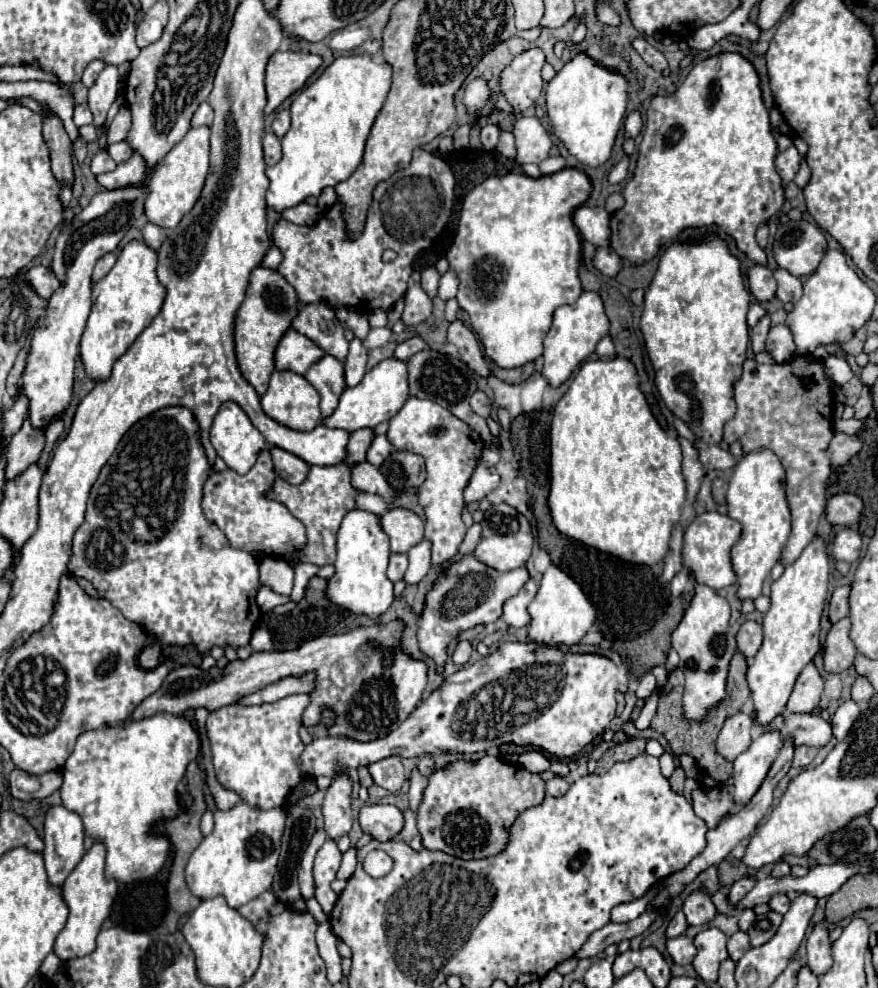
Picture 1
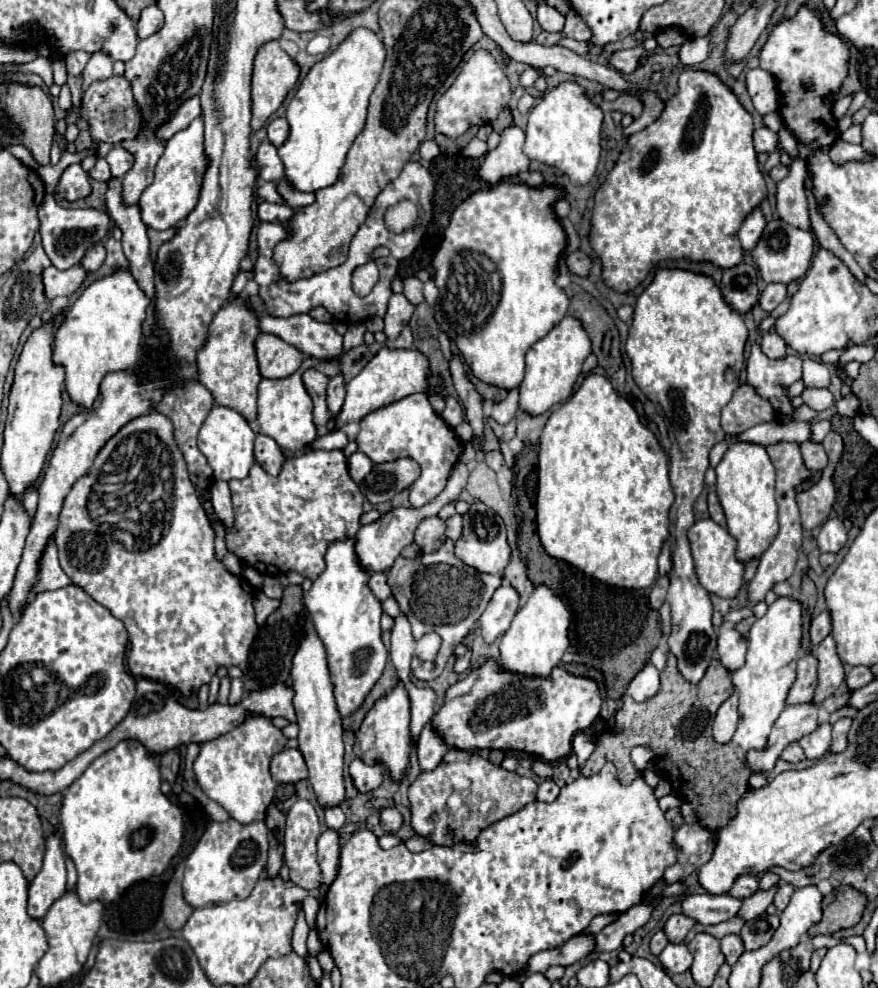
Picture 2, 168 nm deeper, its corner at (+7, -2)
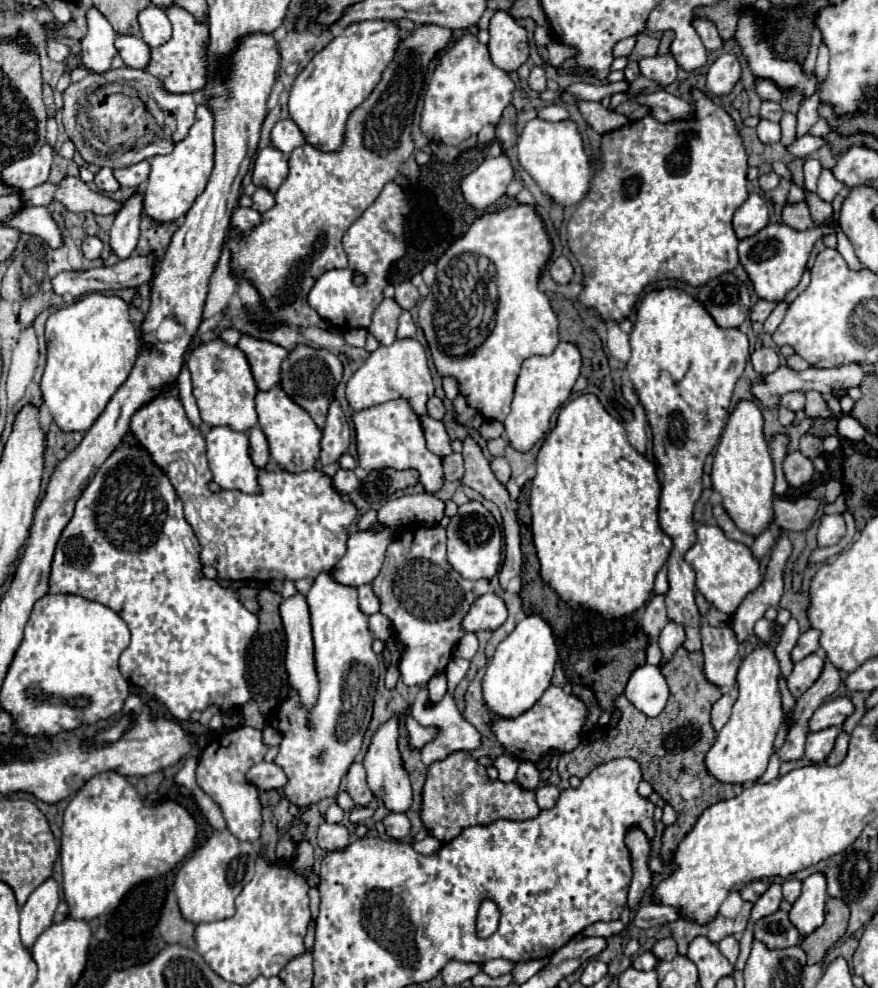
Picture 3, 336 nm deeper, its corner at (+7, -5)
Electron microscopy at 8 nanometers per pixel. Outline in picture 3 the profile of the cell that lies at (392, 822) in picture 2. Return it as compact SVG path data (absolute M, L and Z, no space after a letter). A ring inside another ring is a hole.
M391 812L391 814L383 820L383 824L385 824L385 828L387 828L387 834L389 834L391 838L395 838L395 840L403 840L403 838L409 834L409 830L411 830L411 822L409 822L409 818L407 818L405 814L395 814L395 812Z

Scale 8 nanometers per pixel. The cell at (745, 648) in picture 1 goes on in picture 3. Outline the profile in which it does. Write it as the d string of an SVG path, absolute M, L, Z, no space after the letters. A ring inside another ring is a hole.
M701 624L701 642L705 656L705 678L719 688L733 688L741 664L735 632L729 626L715 628L709 624Z

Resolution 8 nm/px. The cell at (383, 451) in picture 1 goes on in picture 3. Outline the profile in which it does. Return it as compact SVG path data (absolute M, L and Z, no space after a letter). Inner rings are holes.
M337 470L337 474L333 476L333 488L341 496L349 496L357 486L359 486L359 478L355 476L353 470Z

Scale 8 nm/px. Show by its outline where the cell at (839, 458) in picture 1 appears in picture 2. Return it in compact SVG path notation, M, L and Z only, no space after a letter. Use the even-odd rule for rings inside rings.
M815 441L801 443L801 455L805 459L805 465L811 471L821 471L829 463L829 457L827 457L827 453L823 449L823 443L815 443Z

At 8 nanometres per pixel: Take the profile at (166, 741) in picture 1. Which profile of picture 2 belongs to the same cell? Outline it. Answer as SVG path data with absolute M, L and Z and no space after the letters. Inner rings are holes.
M125 739L117 743L113 749L109 749L105 755L97 757L85 769L85 773L63 791L61 827L63 827L65 853L75 861L77 875L79 875L77 893L83 903L89 903L95 899L103 903L115 901L135 881L161 875L171 863L171 859L177 855L183 841L183 813L175 803L171 803L161 793L159 761L161 761L161 755L149 751L141 741ZM141 827L153 829L151 843L143 849L133 849L131 833Z

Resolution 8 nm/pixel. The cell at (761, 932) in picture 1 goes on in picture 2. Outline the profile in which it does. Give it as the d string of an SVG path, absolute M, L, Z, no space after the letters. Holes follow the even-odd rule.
M763 913L763 915L747 921L739 935L745 943L745 949L759 949L769 943L769 939L777 927L779 927L779 915Z

